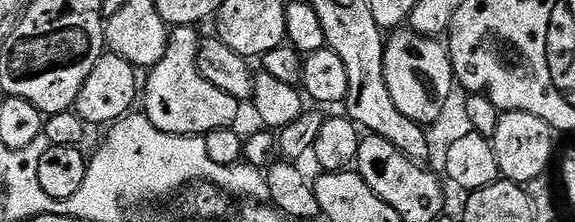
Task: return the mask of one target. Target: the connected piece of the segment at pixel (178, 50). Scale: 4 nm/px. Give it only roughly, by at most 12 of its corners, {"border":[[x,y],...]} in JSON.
{"border":[[172,27],[142,83],[154,129],[209,135],[241,100],[202,77],[196,27]]}

